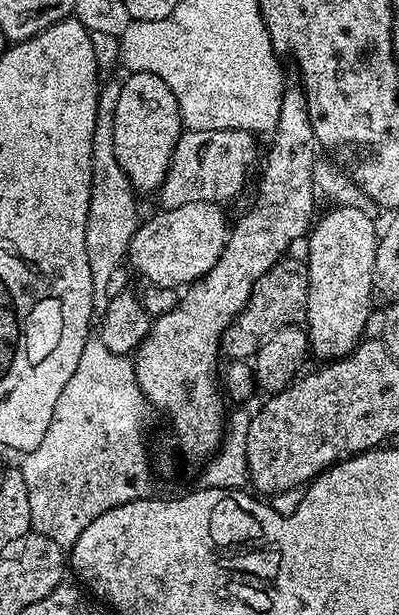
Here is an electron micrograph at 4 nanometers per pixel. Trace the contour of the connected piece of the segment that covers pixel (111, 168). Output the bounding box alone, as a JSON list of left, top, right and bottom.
[85,81,141,299]

